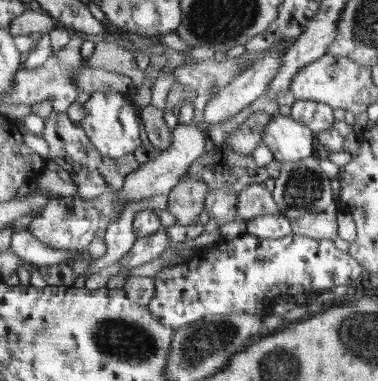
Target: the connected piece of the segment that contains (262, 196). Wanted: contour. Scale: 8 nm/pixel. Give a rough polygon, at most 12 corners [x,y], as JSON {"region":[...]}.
{"region":[[261,183],[249,184],[237,196],[238,218],[248,222],[283,214]]}

